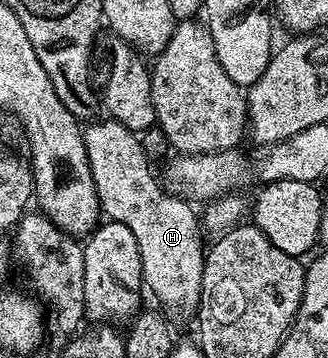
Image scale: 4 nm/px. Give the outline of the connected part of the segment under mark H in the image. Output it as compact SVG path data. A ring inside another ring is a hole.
M112 119L94 120L92 123L86 124L83 129L83 136L85 138L85 146L87 147L87 163L91 167L91 179L95 179L95 191L97 192L97 204L100 212L104 214L108 220L118 221L123 223L131 231L131 235L135 235L135 243L139 243L139 259L141 260L141 280L147 286L151 292L157 296L156 304L160 306L162 310L170 318L175 317L189 317L192 318L197 312L197 304L201 302L201 280L203 279L203 263L205 262L205 254L207 252L206 242L201 242L203 238L203 225L199 220L199 213L192 209L194 206L190 204L188 200L180 201L177 197L172 197L169 193L164 193L161 190L161 185L157 182L157 177L153 174L153 169L149 166L149 157L145 154L145 149L141 146L142 138L138 134L132 133L127 127L123 127L123 123Z

